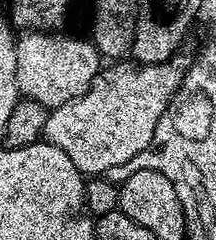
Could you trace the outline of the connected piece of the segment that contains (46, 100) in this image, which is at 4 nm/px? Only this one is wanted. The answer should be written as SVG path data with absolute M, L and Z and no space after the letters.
M30 30L21 33L16 41L16 89L23 97L38 100L48 111L62 104L70 104L70 100L78 100L94 84L94 80L102 69L102 59L96 45L87 37L71 38L65 32L45 32Z

